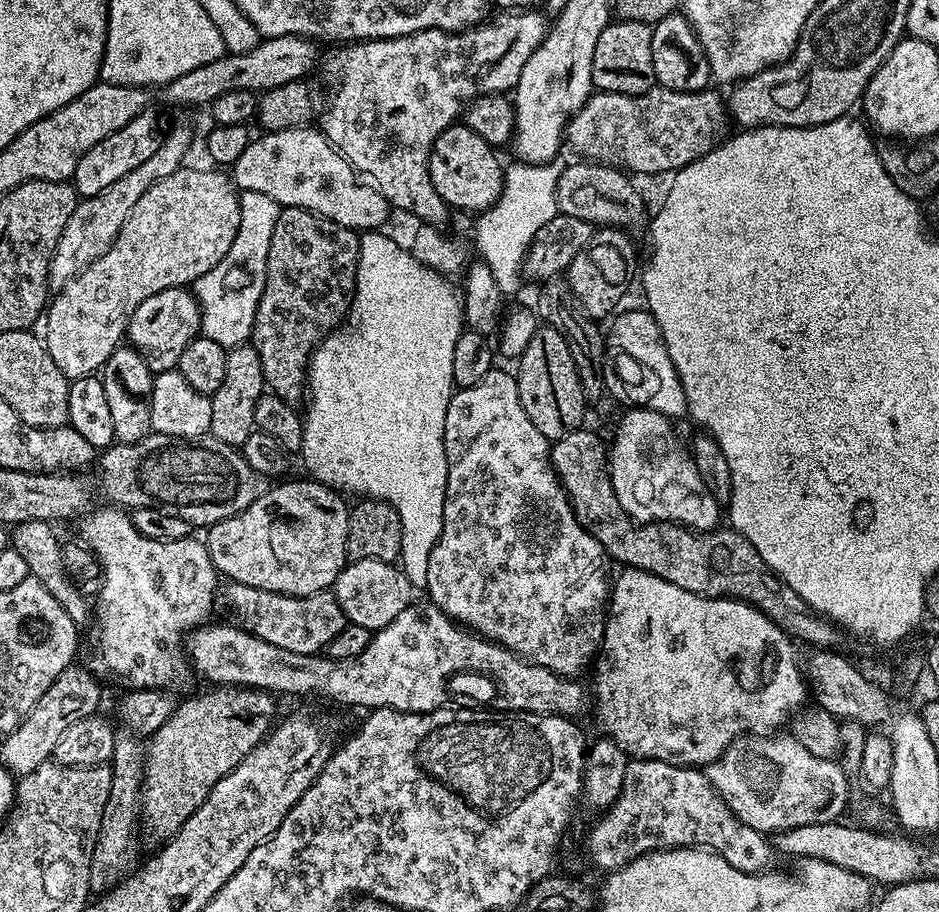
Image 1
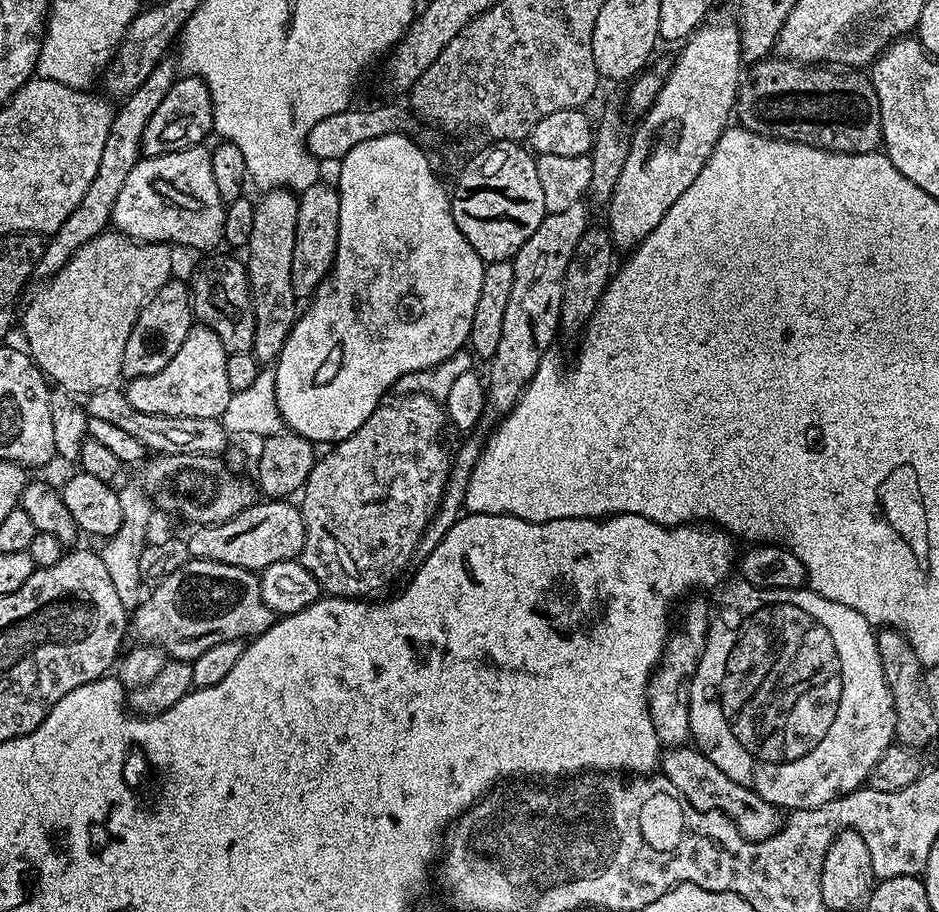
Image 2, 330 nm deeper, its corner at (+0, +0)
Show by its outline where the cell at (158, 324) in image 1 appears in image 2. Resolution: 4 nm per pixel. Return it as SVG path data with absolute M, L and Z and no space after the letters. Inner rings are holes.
M212 256L190 279L192 290L192 315L199 323L204 324L218 338L222 338L222 346L230 352L251 352L254 342L254 302L248 281L248 266L243 259L235 260L232 256Z

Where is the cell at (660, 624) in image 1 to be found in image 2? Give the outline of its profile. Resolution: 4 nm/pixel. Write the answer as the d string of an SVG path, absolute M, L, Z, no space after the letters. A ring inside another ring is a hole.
M737 582L725 594L724 605L717 612L715 609L714 615L711 617L708 625L706 646L702 650L702 658L698 662L696 673L692 675L692 684L688 688L688 705L690 706L690 726L692 727L691 739L694 741L695 747L699 748L706 758L710 758L710 762L714 762L714 766L718 766L718 770L722 770L722 774L726 774L726 778L734 778L734 782L738 782L738 786L746 786L754 794L758 794L766 802L775 804L781 810L817 808L831 800L839 800L841 796L845 796L848 792L853 792L854 789L861 787L867 781L870 770L874 770L874 762L878 762L878 758L882 758L884 751L896 740L894 702L892 701L892 695L888 689L886 678L882 674L882 662L878 654L876 632L874 631L873 625L869 624L866 618L862 618L862 614L858 614L858 610L850 610L850 606L842 606L838 602L828 600L824 596L819 596L819 594L807 586L803 588L759 588L753 584Z

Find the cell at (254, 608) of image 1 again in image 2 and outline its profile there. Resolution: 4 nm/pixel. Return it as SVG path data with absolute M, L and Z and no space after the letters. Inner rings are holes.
M191 558L153 588L156 589L149 596L147 593L140 607L131 613L130 628L133 633L136 631L137 641L159 645L174 660L191 662L198 658L198 654L206 654L210 646L218 646L218 642L247 641L255 638L274 622L274 613L270 606L262 602L260 577L250 568Z

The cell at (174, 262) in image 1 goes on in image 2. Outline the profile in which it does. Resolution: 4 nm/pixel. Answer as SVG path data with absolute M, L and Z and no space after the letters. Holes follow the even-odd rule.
M107 230L80 247L78 251L73 254L73 258L68 261L66 266L62 267L62 269L57 272L56 276L49 279L47 283L43 285L45 288L42 289L25 308L23 305L22 320L24 316L24 340L28 343L28 345L26 345L26 351L28 355L36 361L36 365L40 367L40 371L44 373L49 381L55 382L55 380L57 380L58 383L56 384L68 393L79 394L78 392L81 392L81 394L87 394L89 392L97 392L99 388L111 388L117 383L116 379L121 379L122 350L126 350L126 341L130 338L130 332L133 330L134 322L137 321L138 314L148 303L149 298L164 286L165 282L173 277L172 252L173 249L167 244L149 244L147 242L135 241L123 233L119 233L115 230Z

